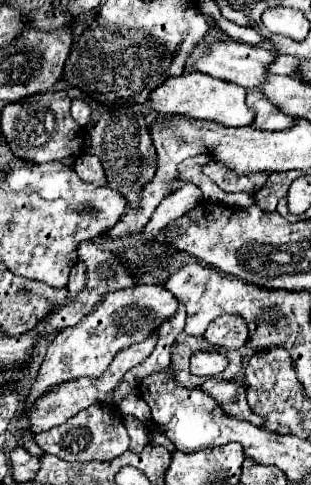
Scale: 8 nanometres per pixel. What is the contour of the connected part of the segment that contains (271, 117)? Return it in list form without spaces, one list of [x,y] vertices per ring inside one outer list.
[[[257,87],[247,89],[247,105],[253,105],[251,109],[257,111],[257,117],[253,121],[255,129],[265,129],[265,131],[281,131],[289,125],[293,125],[293,117],[281,113],[277,105],[273,105]]]

